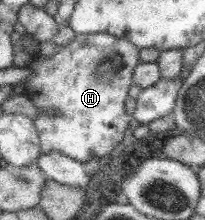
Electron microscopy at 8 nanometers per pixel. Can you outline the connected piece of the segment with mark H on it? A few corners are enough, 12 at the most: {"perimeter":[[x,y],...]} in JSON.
{"perimeter":[[75,34],[30,59],[41,154],[94,162],[132,127],[139,51]]}

